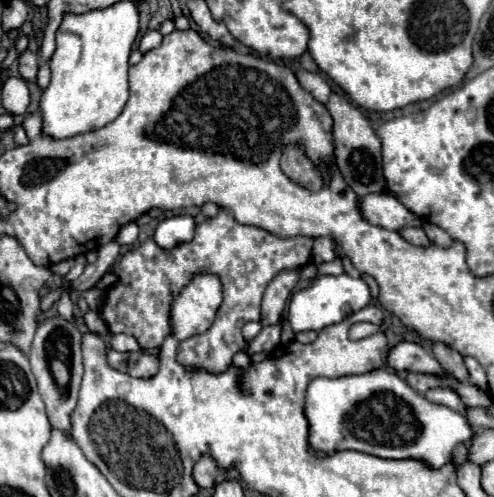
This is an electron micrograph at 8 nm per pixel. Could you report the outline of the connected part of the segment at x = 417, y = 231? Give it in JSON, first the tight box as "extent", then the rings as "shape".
{"extent":[398,228,430,246],"shape":[[[400,228],[398,234],[414,246],[428,246],[430,244],[430,240],[428,240],[428,236],[424,234],[422,228]]]}

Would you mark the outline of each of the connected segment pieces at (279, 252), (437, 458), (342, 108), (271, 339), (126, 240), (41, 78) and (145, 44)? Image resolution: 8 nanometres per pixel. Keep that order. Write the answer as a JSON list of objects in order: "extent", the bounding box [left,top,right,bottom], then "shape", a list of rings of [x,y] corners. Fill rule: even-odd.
[{"extent":[100,208,314,374],"shape":[[[220,208],[214,218],[206,218],[196,228],[196,236],[188,244],[164,250],[152,238],[146,238],[134,250],[128,250],[112,266],[112,272],[118,276],[118,280],[106,292],[100,318],[106,322],[110,334],[130,334],[138,340],[142,350],[160,348],[164,338],[172,332],[168,320],[172,298],[188,284],[194,274],[216,274],[224,286],[224,302],[210,330],[178,344],[178,362],[190,370],[202,368],[212,374],[220,374],[232,364],[232,356],[236,352],[246,350],[242,326],[246,322],[260,320],[260,300],[268,282],[282,270],[306,266],[310,262],[312,244],[314,238],[310,236],[278,238],[262,228],[238,224],[228,210]]]},{"extent":[306,368,474,468],"shape":[[[384,368],[334,380],[314,378],[306,392],[306,416],[310,424],[310,446],[318,452],[332,454],[338,450],[358,450],[388,460],[422,460],[428,468],[442,468],[450,460],[452,450],[474,436],[474,428],[468,424],[466,416],[446,406],[428,402],[404,380]]]},{"extent":[326,94,386,194],"shape":[[[332,94],[326,104],[330,116],[332,116],[332,142],[334,142],[334,160],[344,176],[346,184],[358,194],[382,194],[386,192],[384,176],[382,176],[382,158],[380,158],[380,138],[372,130],[370,122],[364,118],[364,114],[354,108],[346,98]]]},{"extent":[248,322,282,356],"shape":[[[280,322],[274,326],[262,328],[262,332],[248,344],[248,356],[254,356],[256,352],[272,352],[280,342],[280,334],[282,334]]]},{"extent":[116,222,138,244],"shape":[[[134,222],[126,224],[124,228],[120,228],[120,232],[116,236],[118,244],[134,244],[136,240],[138,240],[138,226]]]},{"extent":[37,57,51,89],"shape":[[[41,57],[39,59],[39,70],[37,74],[37,84],[41,89],[45,89],[50,83],[51,71],[49,64],[45,62]]]},{"extent":[140,30,162,54],"shape":[[[148,30],[146,36],[144,36],[142,42],[140,42],[140,52],[144,54],[144,52],[148,52],[148,50],[152,50],[152,48],[158,48],[160,44],[162,44],[162,34],[156,32],[156,30]]]}]

